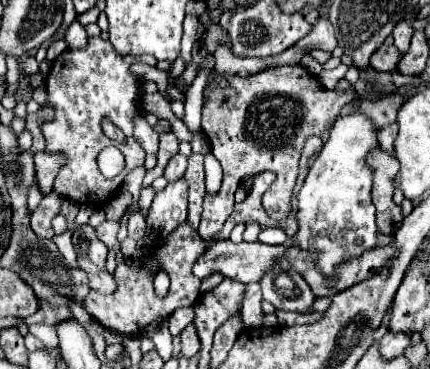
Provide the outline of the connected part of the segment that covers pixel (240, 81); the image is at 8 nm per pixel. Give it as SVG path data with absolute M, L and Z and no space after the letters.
M301 64L267 68L251 76L217 74L213 70L207 80L215 80L217 86L205 92L201 130L211 142L211 152L223 166L223 184L217 194L205 196L203 200L199 232L205 240L219 232L233 212L233 194L239 182L265 170L277 174L277 180L265 194L265 210L275 220L285 218L291 210L291 192L305 140L309 136L321 136L327 122L337 118L345 104L359 100L355 90L335 92L323 88L319 78L309 74Z

